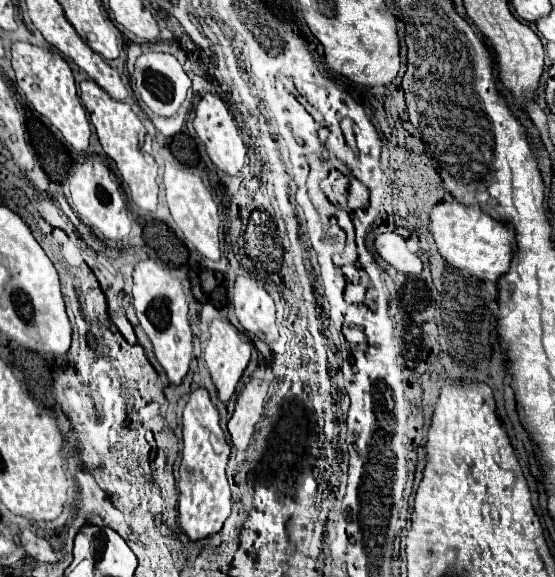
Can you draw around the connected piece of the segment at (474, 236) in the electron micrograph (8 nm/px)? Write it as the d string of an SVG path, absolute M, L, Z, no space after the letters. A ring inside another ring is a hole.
M439 202L431 210L429 230L437 244L437 252L445 258L453 268L467 272L479 280L495 282L503 272L507 272L515 238L511 226L505 226L485 214L479 206L463 206L459 202Z

